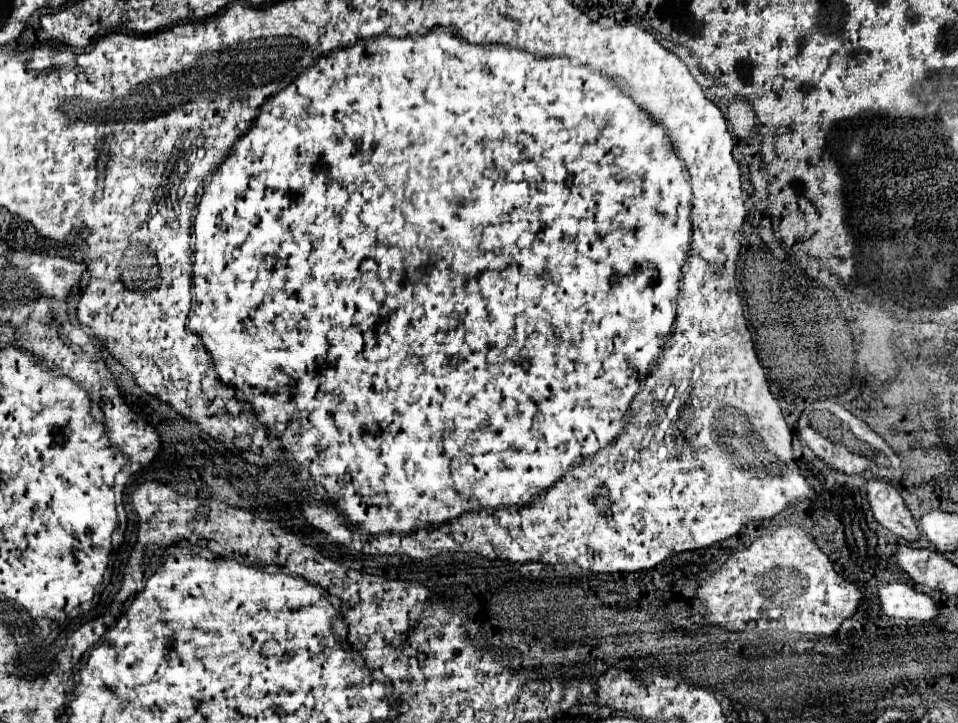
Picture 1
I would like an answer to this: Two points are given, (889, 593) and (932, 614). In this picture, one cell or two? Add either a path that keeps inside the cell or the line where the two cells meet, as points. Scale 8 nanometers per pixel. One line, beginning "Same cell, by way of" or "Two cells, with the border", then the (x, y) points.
Same cell, by way of (918, 613)

